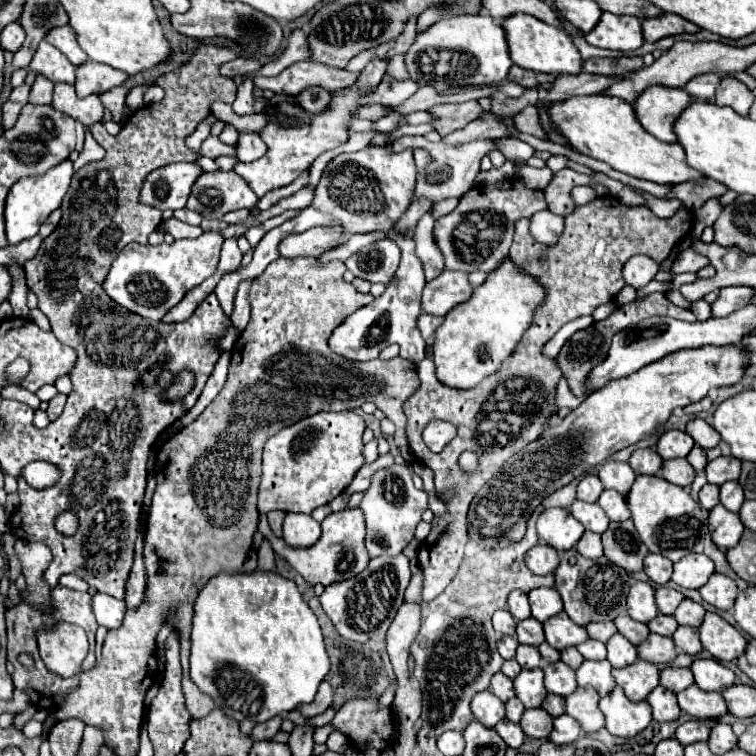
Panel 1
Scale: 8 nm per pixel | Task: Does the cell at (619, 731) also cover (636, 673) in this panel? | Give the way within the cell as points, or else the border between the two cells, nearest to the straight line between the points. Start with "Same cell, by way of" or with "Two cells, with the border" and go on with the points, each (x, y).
Two cells, with the border (617, 686), (622, 687), (624, 693), (626, 694), (626, 697), (630, 699), (630, 701), (640, 702), (646, 700)

